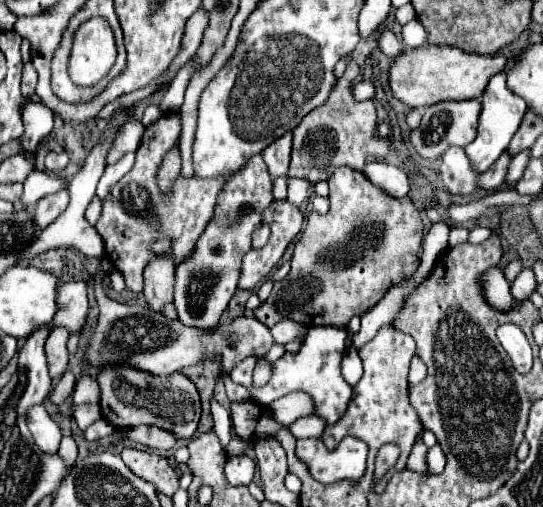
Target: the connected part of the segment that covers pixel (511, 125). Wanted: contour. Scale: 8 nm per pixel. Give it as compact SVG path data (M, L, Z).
M519 57L509 59L505 69L491 77L485 93L481 95L483 111L481 111L481 117L479 117L479 133L477 133L477 139L465 147L465 153L469 155L473 171L477 175L485 173L499 159L499 155L509 147L511 135L517 131L517 127L519 127L519 123L521 123L521 119L527 111L527 103L523 103L523 99L507 87L507 71L511 71L511 67L515 67L517 61L519 61Z

